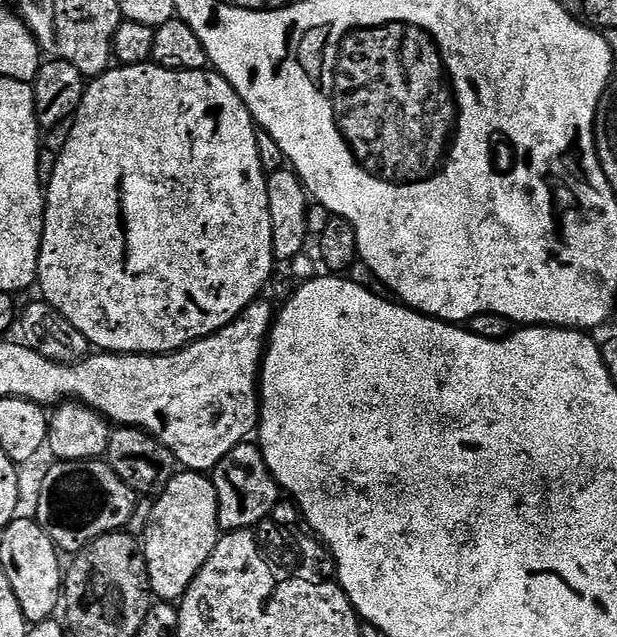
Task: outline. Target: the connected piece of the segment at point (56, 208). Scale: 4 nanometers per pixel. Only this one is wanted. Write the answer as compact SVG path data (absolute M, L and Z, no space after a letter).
M147 62L141 66L122 66L109 68L98 78L93 78L87 83L87 90L82 96L81 106L71 119L72 131L68 134L68 139L64 142L64 147L60 150L60 159L52 166L52 175L46 178L46 193L44 196L44 231L42 232L42 244L40 245L40 255L38 256L38 290L43 301L49 302L97 351L109 354L172 354L176 350L182 350L190 343L196 342L200 338L210 336L218 332L226 324L234 321L250 303L257 301L261 297L260 289L268 282L268 277L272 274L274 267L274 255L272 252L272 229L270 228L270 200L268 199L268 179L262 168L262 160L259 159L259 146L256 139L258 129L256 121L252 119L251 112L246 108L246 104L234 92L234 88L221 74L209 68L207 70L167 70L152 62Z

